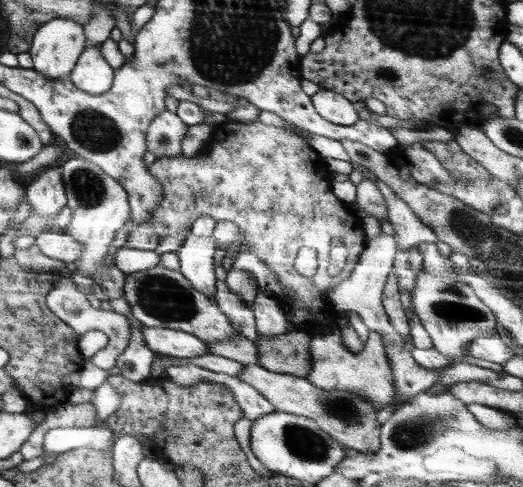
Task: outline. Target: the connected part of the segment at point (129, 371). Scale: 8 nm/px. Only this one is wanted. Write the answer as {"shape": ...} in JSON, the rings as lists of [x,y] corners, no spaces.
{"shape":[[[133,315],[126,317],[131,325],[131,336],[123,354],[118,356],[115,370],[121,370],[121,376],[127,377],[127,380],[140,383],[150,379],[150,367],[156,354],[145,344],[142,333],[144,324]]]}

